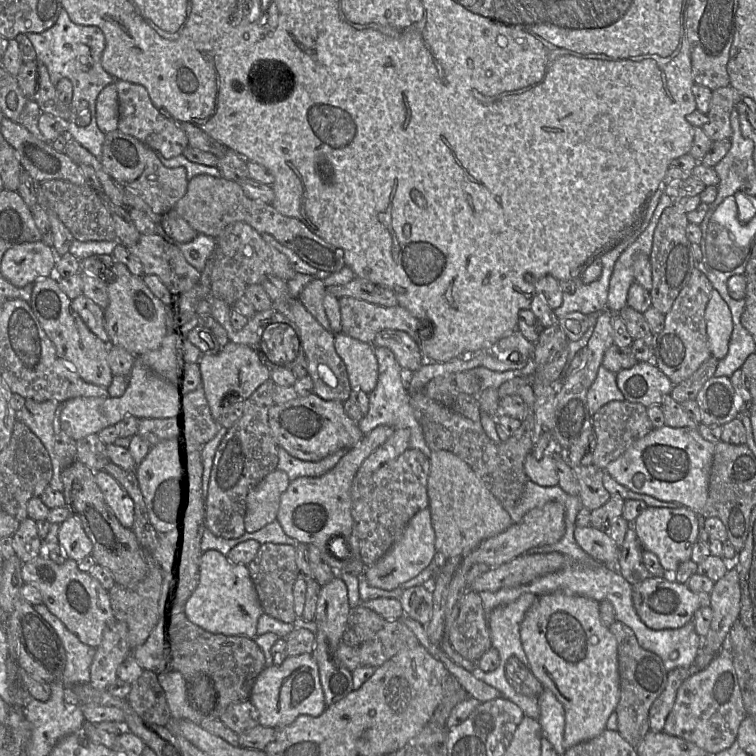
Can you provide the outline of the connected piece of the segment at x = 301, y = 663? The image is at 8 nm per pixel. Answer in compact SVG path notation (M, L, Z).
M312 654L288 656L281 665L266 667L252 687L250 701L259 714L259 723L279 729L295 721L302 714L320 716L326 709L319 668Z

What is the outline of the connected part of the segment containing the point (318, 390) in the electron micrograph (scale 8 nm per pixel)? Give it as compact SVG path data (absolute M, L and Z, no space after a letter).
M299 299L292 300L289 311L293 314L293 321L301 333L301 341L304 347L305 358L308 361L308 375L314 383L314 392L323 400L338 400L345 402L352 391L345 363L335 350L335 334L327 331L307 311Z

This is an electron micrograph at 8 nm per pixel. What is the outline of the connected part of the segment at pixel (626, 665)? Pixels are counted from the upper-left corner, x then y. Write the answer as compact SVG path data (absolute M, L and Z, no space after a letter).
M615 620L609 631L617 641L617 658L620 684L620 697L615 709L617 731L636 748L650 731L649 710L653 702L661 695L667 684L667 671L661 658L653 652L643 649L637 642L633 630Z

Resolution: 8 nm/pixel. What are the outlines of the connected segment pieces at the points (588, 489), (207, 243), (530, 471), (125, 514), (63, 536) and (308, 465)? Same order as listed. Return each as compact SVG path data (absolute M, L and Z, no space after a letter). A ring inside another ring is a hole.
M576 466L572 471L579 484L579 499L583 507L593 511L603 506L611 494L603 486L605 469L596 466Z
M157 224L156 234L161 236L165 241L178 247L186 260L197 271L202 272L205 268L206 261L211 258L217 248L216 239L203 234L198 234L191 242L179 243L170 238Z
M552 438L541 459L536 459L531 453L526 456L524 471L530 481L542 487L558 485L558 475L553 458L556 452L561 451L558 451L557 443Z
M105 471L94 473L94 479L118 521L125 528L132 528L134 521L134 503L121 485Z
M68 517L59 525L58 544L68 559L80 561L92 553L92 543L74 517Z
M284 448L278 450L278 469L284 471L291 481L302 477L322 476L331 470L349 449L340 449L319 461L304 461L291 456Z

